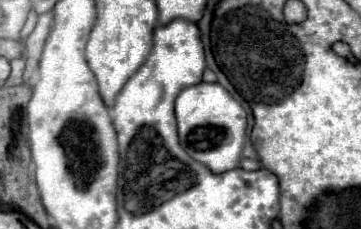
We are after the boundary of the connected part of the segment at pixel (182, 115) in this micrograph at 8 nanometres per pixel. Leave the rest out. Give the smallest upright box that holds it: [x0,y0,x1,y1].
[174,83,246,175]

